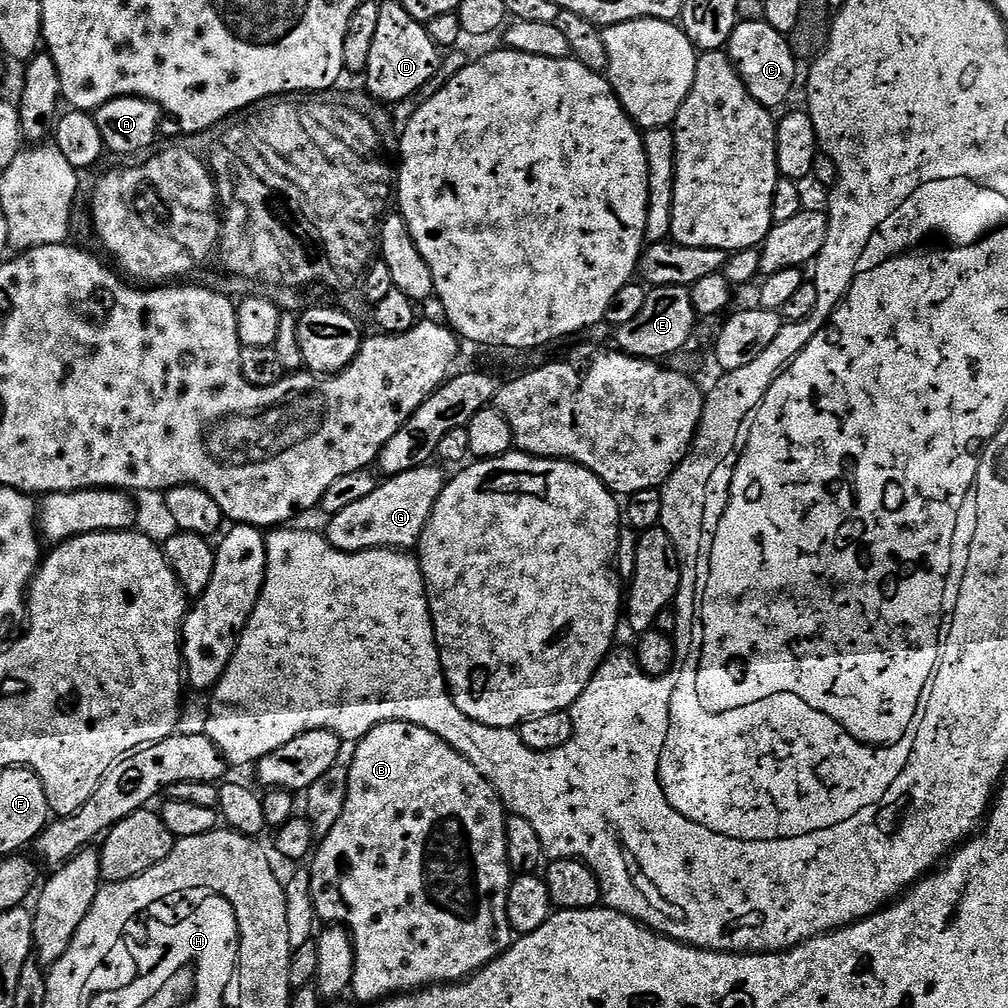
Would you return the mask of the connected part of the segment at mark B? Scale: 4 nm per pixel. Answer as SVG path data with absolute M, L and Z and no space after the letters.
M387 720L361 740L355 741L356 753L352 764L347 765L350 778L350 790L346 790L346 806L342 806L342 818L315 845L310 860L312 874L312 901L316 915L325 925L341 924L352 935L352 945L356 947L356 965L352 979L351 995L356 995L364 1004L377 1002L397 994L415 992L425 986L437 984L455 984L467 980L474 973L486 967L494 958L498 958L512 945L514 933L506 914L506 898L514 879L514 873L508 865L506 854L506 822L508 816L500 795L490 786L482 774L458 750L451 748L438 734L430 734L422 726L410 722Z

